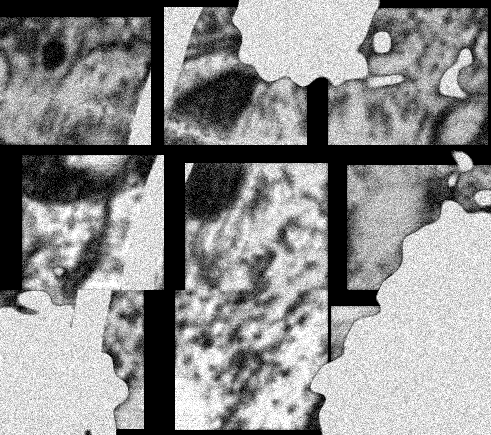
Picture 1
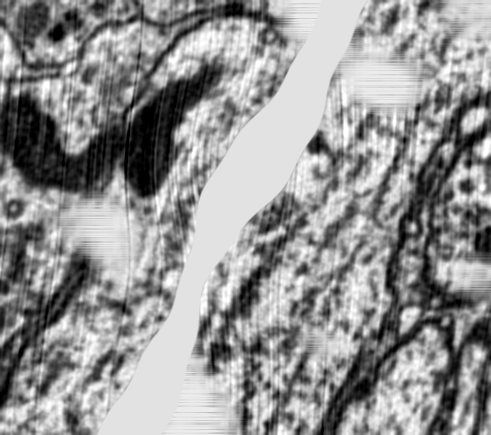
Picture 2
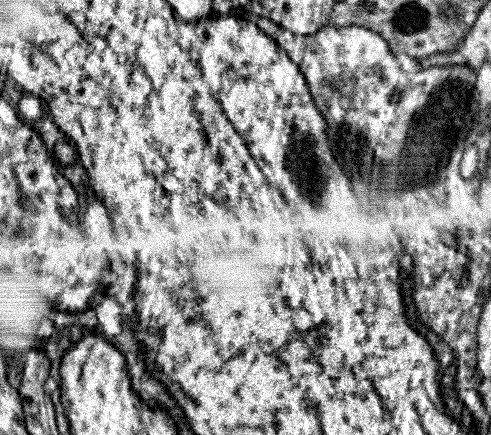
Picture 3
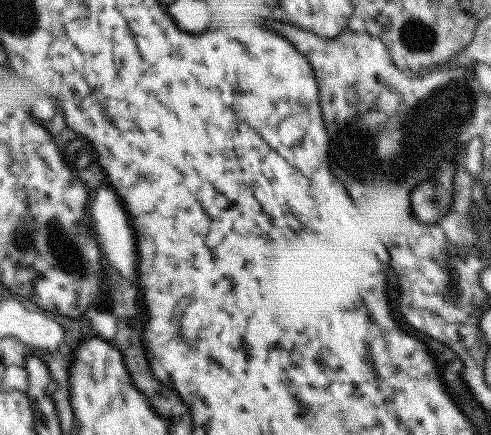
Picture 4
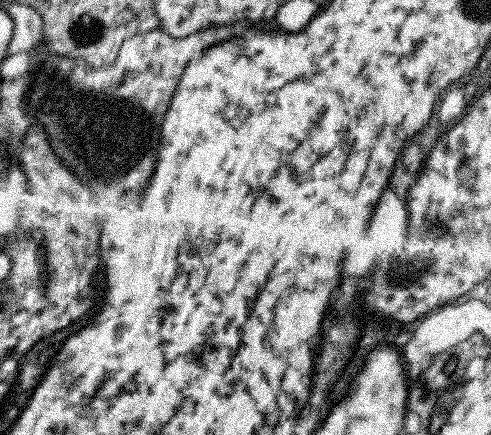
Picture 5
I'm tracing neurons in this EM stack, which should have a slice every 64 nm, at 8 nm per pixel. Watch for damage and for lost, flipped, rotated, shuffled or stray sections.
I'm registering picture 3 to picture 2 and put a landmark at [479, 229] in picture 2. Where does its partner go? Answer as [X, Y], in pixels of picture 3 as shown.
[31, 231]

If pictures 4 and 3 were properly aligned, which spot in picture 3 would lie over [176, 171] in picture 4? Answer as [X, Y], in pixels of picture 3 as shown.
[153, 170]

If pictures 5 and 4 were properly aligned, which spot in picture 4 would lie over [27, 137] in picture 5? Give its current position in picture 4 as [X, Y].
[464, 128]

